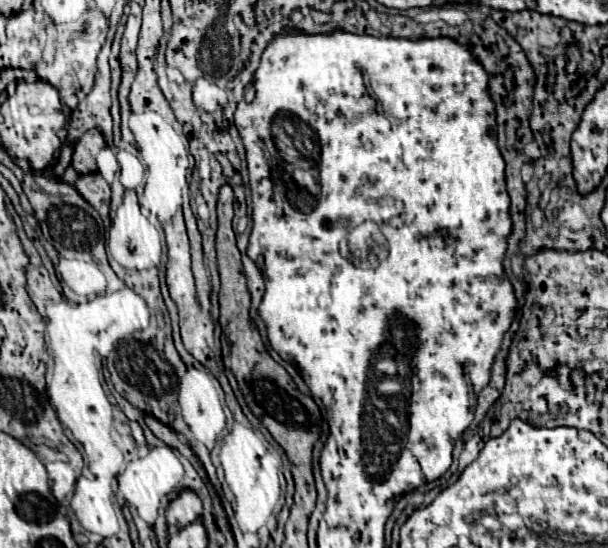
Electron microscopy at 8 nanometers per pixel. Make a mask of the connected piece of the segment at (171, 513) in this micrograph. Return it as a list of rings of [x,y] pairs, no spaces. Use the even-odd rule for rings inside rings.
[[[182,491],[166,509],[166,519],[172,529],[184,529],[192,521],[200,521],[202,503],[194,491]]]

